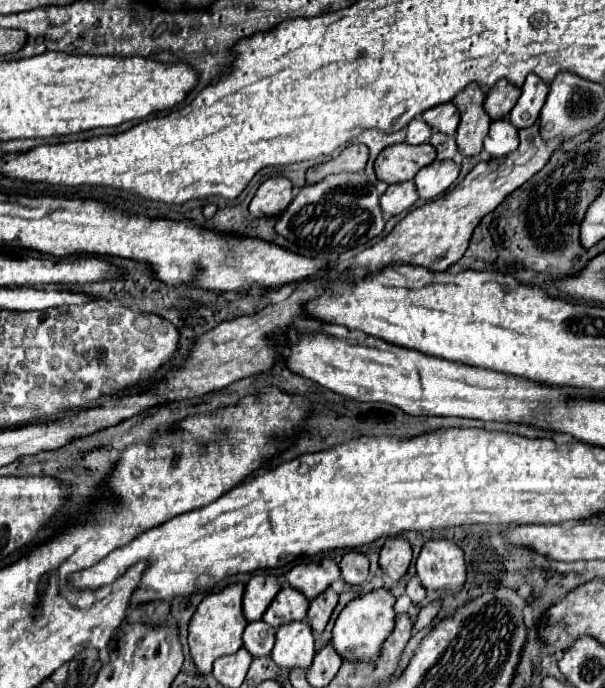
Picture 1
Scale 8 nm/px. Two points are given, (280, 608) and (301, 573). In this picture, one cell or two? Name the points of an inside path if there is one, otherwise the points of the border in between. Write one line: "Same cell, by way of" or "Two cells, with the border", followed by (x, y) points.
Two cells, with the border (282, 582), (288, 583), (292, 588), (302, 592), (310, 601)

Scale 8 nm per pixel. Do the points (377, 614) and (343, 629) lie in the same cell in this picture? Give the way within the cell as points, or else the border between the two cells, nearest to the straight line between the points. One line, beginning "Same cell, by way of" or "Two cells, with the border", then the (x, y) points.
Same cell, by way of (358, 611)

